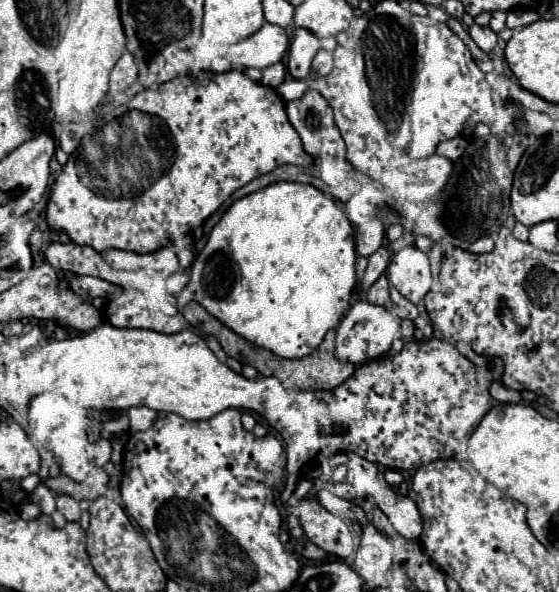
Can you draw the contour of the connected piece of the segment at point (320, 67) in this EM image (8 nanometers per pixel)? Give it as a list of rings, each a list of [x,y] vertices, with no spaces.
[[[320,50],[318,56],[316,56],[314,62],[312,62],[312,70],[314,70],[318,76],[326,76],[326,74],[332,72],[332,68],[334,68],[332,54],[326,52],[326,50]]]

